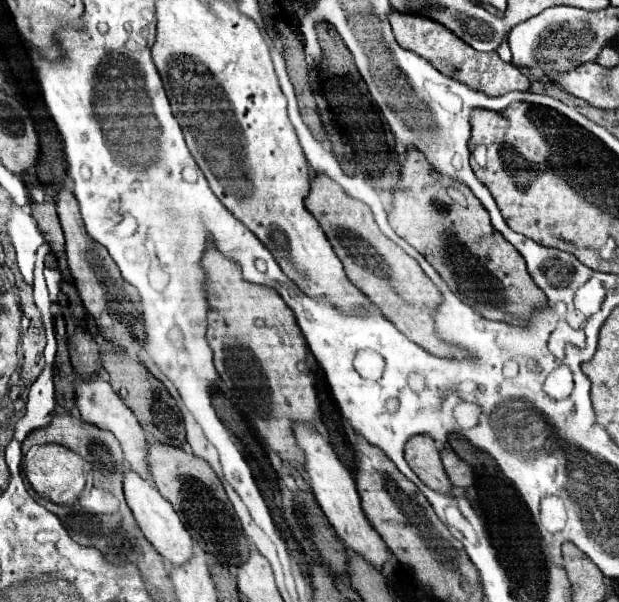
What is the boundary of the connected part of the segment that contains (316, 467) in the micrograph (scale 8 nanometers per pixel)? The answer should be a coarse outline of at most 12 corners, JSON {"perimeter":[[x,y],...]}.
{"perimeter":[[309,425],[295,427],[329,523],[377,571],[387,545],[365,519],[355,481]]}

